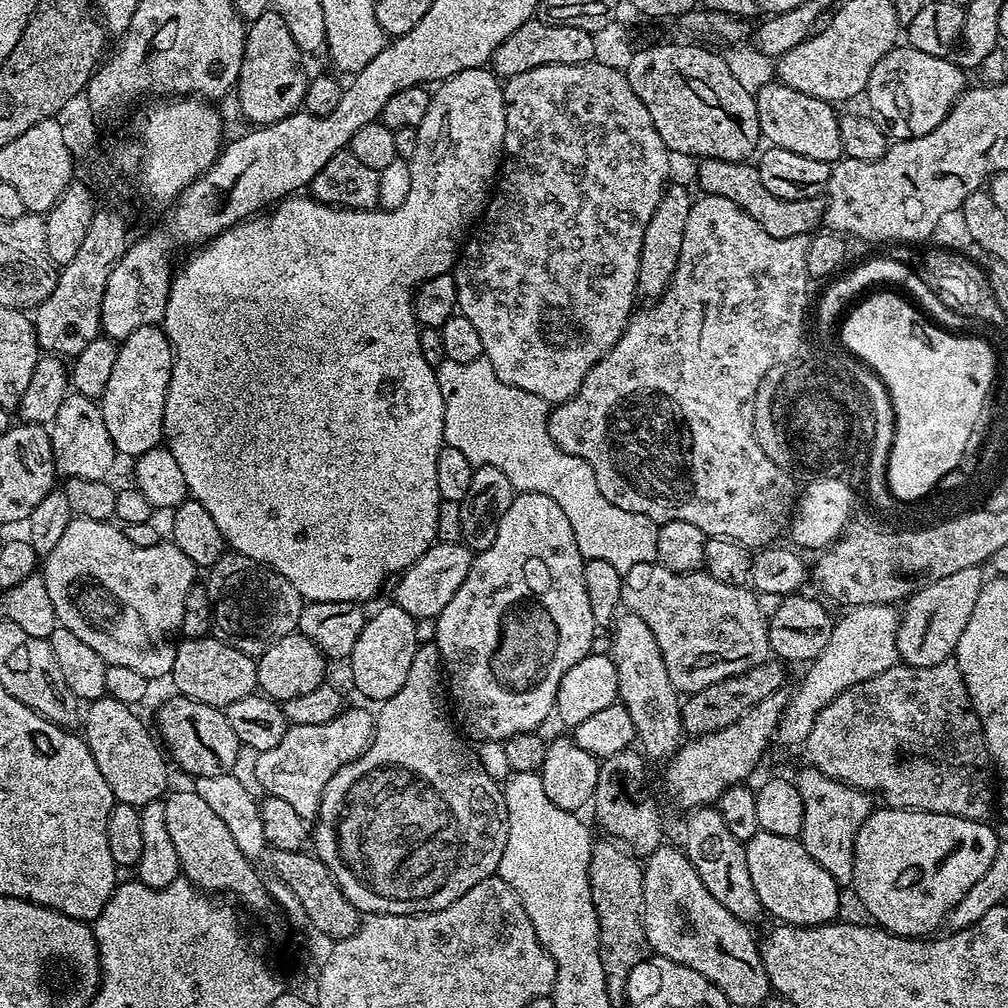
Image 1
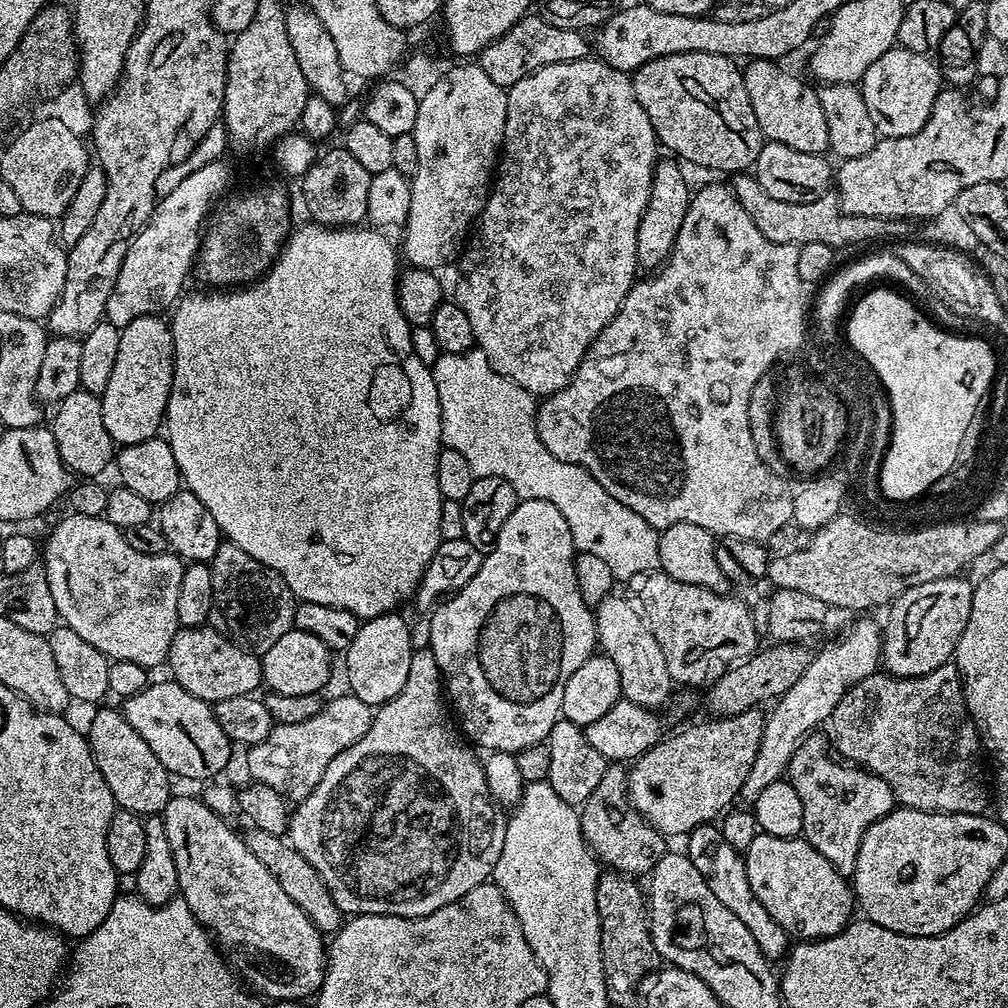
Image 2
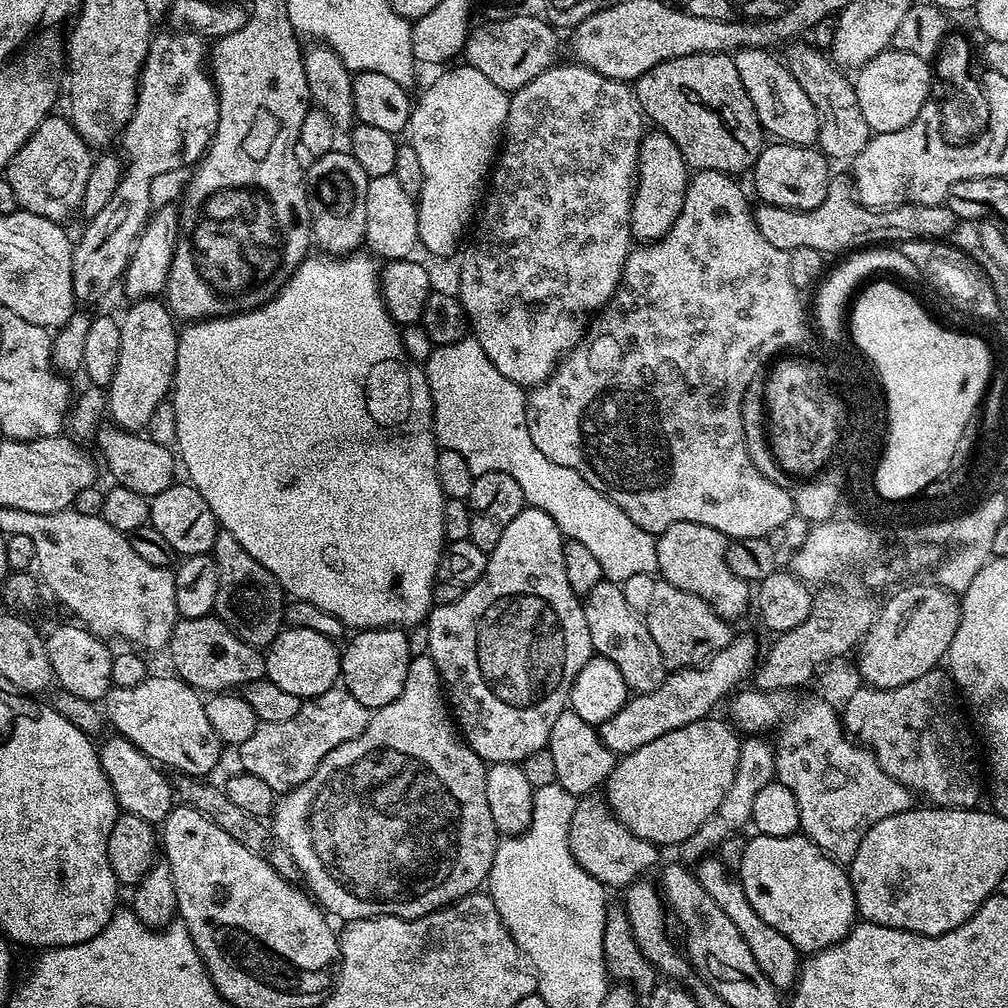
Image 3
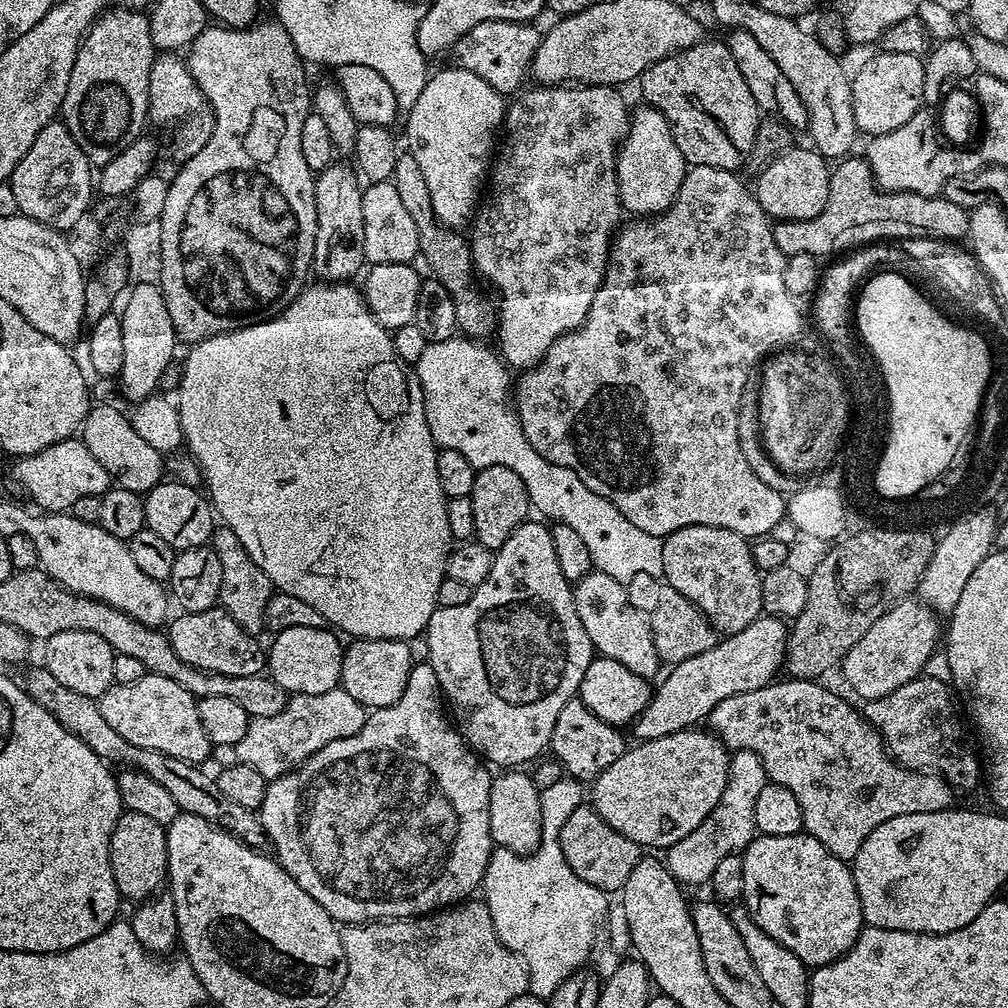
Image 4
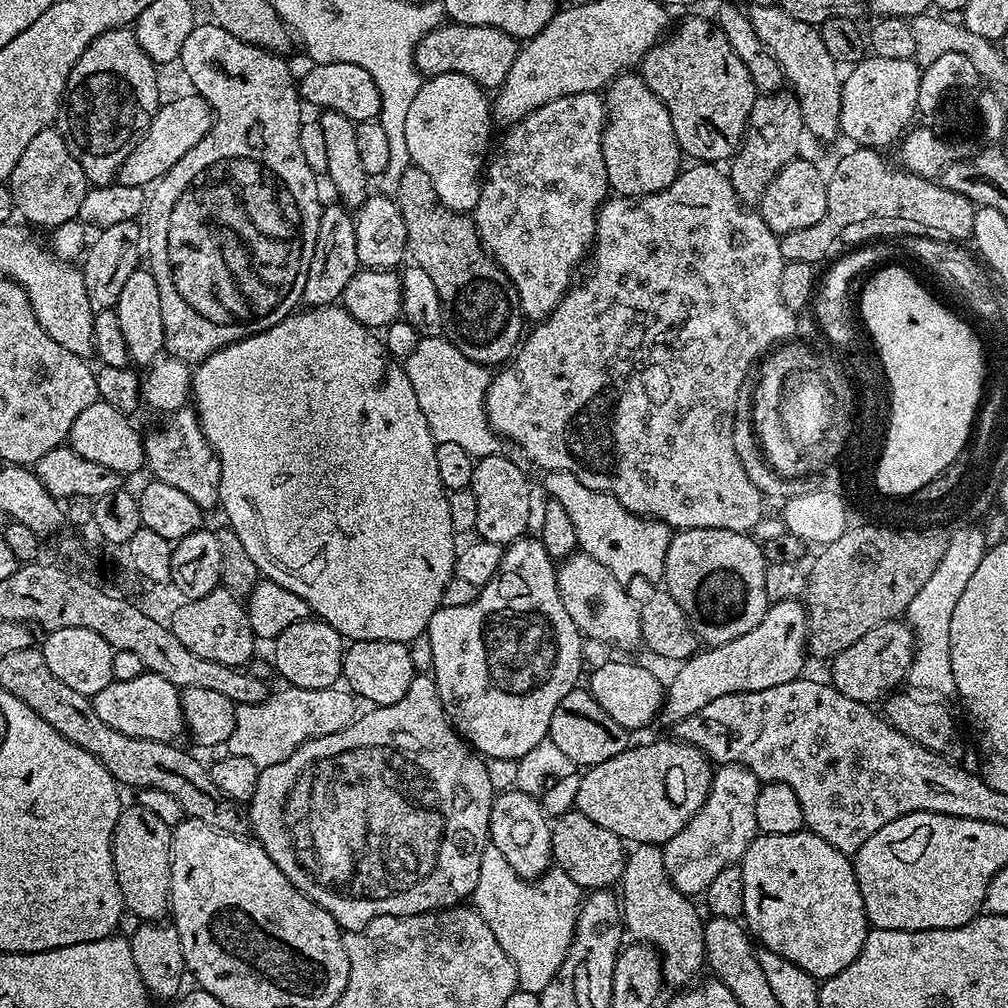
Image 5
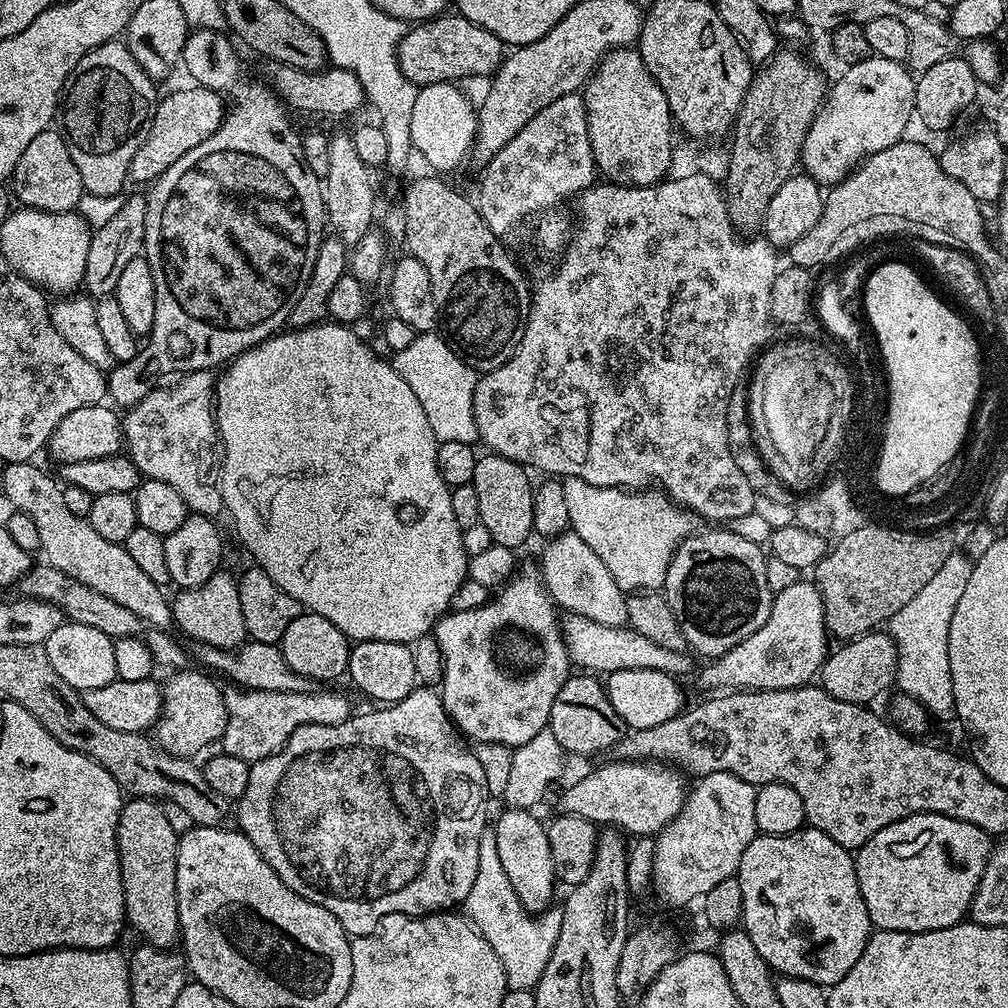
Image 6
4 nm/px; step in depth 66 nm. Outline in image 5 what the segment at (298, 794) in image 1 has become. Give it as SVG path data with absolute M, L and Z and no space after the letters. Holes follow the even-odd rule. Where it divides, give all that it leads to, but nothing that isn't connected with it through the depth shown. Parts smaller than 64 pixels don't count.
M284 686L281 689L281 692L273 691L257 704L236 705L234 730L226 745L227 751L231 755L238 758L250 758L250 762L254 762L261 769L266 766L274 766L274 762L282 762L286 758L290 758L290 754L294 754L294 750L298 750L298 746L302 746L307 740L322 738L326 734L338 734L338 730L346 730L346 726L350 726L356 721L357 697L343 687L333 686L322 690L306 690L305 688Z

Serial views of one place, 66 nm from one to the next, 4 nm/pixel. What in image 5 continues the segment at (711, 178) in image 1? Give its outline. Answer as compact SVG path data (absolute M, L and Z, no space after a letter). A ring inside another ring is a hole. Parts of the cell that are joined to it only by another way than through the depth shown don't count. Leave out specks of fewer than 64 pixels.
M856 146L853 149L853 152L846 153L837 162L832 176L830 172L827 177L826 214L822 214L822 218L814 222L814 226L806 226L806 230L794 230L780 237L780 256L785 262L806 262L813 266L821 266L820 264L824 263L827 265L857 246L867 245L877 238L890 238L886 236L901 238L906 235L916 235L944 241L971 241L977 205L973 204L970 198L950 190L935 179L919 176L895 163L892 165L884 157L883 151L863 146Z

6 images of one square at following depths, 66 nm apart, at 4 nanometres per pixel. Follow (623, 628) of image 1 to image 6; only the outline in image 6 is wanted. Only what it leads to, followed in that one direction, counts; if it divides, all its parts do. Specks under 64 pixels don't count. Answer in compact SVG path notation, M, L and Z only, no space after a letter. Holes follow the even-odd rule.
M564 531L544 545L544 553L538 559L538 574L557 609L588 618L590 622L602 622L602 626L622 628L627 625L628 596L618 586L618 582L614 582L614 574L606 570L606 562L602 562L602 558L598 558L598 554L594 554L594 550L590 550L590 546L586 546L586 542L582 542L576 532Z

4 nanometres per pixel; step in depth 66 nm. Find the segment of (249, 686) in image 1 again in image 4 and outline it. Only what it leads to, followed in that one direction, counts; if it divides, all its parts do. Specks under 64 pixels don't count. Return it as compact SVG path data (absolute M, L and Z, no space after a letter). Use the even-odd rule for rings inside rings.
M224 607L184 612L170 624L166 628L170 646L174 646L178 658L190 666L227 676L261 674L265 671L266 656L262 648L256 645L257 637L239 625Z

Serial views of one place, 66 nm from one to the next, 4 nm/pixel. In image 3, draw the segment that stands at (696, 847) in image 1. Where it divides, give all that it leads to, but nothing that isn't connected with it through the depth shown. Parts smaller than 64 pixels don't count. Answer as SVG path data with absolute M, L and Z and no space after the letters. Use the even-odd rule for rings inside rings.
M719 858L701 859L694 871L698 882L702 882L706 894L710 894L714 902L718 902L718 907L724 913L730 914L730 922L734 922L734 926L738 926L738 934L746 938L746 946L750 946L750 954L754 954L754 962L758 962L762 974L766 974L766 978L770 978L770 982L778 990L795 989L796 980L800 976L802 954L794 946L794 942L790 942L790 938L784 937L783 934L778 934L778 930L774 930L770 922L762 922L758 910L750 906L750 898L746 898L746 890L740 884L739 879Z

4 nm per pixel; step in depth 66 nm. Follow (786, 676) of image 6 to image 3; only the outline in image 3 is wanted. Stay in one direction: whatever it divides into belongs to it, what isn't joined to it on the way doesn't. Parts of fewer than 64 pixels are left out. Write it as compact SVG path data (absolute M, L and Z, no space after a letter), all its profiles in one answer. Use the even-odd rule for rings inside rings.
M740 634L735 635L728 645L724 647L722 650L718 650L714 655L708 659L707 662L695 667L695 668L677 668L675 670L669 671L662 683L658 685L657 688L652 692L641 692L639 694L633 695L627 703L624 704L622 710L618 712L618 714L614 714L614 718L610 718L606 723L599 725L598 731L600 733L600 737L602 738L602 742L608 747L609 750L616 753L617 757L625 756L628 752L633 752L634 750L638 750L638 746L646 746L646 742L654 742L654 738L662 738L662 734L670 734L670 730L679 730L682 726L690 726L690 722L698 722L699 720L705 719L709 715L708 712L712 707L715 706L716 703L719 702L720 699L725 696L725 698L731 697L733 693L737 691L741 687L740 684L744 679L751 677L753 673L755 673L758 667L758 652L756 656L756 640L752 636L740 636Z

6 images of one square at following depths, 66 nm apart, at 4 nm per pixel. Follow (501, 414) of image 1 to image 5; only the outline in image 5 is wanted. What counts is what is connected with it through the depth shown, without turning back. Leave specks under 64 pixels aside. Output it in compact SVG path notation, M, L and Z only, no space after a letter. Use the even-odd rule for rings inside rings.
M443 335L438 336L421 336L414 354L410 354L402 362L404 366L404 373L410 378L410 386L414 386L414 394L418 394L418 406L422 406L422 414L426 414L426 426L430 426L430 434L436 439L437 444L442 442L454 442L457 446L462 446L462 450L466 450L466 454L470 454L474 458L481 456L494 456L501 451L500 444L502 445L501 437L497 436L492 431L488 415L484 409L484 399L488 393L488 381L490 379L490 372L487 367L478 362L474 362L470 358L466 358L466 354L462 354L462 350L458 350L458 346L454 346L452 341L445 338ZM549 472L543 478L544 488L549 492L547 495L562 504L574 524L579 551L602 562L614 578L625 582L639 576L653 582L663 577L666 550L672 541L673 529L660 520L635 516L609 492L590 490L590 486L582 486L582 482L569 472Z

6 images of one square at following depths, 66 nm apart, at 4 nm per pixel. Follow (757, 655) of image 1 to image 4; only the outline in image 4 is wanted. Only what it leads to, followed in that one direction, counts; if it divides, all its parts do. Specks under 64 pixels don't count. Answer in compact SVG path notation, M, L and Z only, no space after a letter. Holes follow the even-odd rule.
M634 574L634 578L627 581L626 587L628 601L648 620L654 650L658 650L665 665L686 662L686 658L706 654L706 650L710 650L710 646L716 644L718 633L708 623L708 619L692 602L682 598L682 594L678 594L678 590L674 590L674 586L670 586L663 578L650 574Z

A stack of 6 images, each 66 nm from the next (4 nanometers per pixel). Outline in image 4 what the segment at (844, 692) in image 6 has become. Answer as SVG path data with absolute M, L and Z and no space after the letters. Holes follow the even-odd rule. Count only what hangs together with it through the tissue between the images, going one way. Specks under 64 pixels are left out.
M919 599L901 600L850 646L842 661L844 680L861 696L861 701L882 698L925 671L927 661L937 651L938 638L942 636L942 626L937 619L937 613Z

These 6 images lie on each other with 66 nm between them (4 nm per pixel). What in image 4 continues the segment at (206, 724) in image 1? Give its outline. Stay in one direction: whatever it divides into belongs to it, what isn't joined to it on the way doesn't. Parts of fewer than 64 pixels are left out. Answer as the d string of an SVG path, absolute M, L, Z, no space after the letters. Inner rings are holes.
M145 674L138 682L113 682L98 698L102 718L126 742L146 750L162 750L170 758L182 758L197 766L214 751L212 739L202 726L197 697L191 696L178 682L165 676Z

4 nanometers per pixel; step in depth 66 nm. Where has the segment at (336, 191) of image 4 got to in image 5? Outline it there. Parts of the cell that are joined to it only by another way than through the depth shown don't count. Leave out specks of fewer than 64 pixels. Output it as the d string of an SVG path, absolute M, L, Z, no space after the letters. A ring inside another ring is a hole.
M339 202L325 207L320 213L320 229L314 242L314 258L310 258L310 270L306 274L303 303L310 308L327 308L339 301L346 290L346 282L360 271L358 262L358 238L353 213Z

